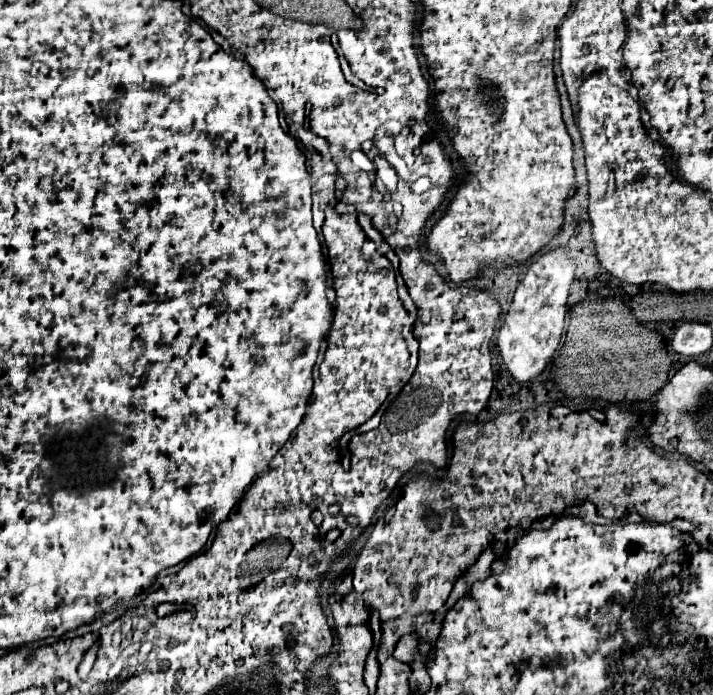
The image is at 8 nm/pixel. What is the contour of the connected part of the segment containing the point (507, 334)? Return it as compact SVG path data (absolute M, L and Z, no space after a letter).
M554 248L542 254L518 284L512 306L498 334L500 354L516 380L528 382L538 376L558 350L566 324L566 300L574 278L576 266L570 258L568 248Z

